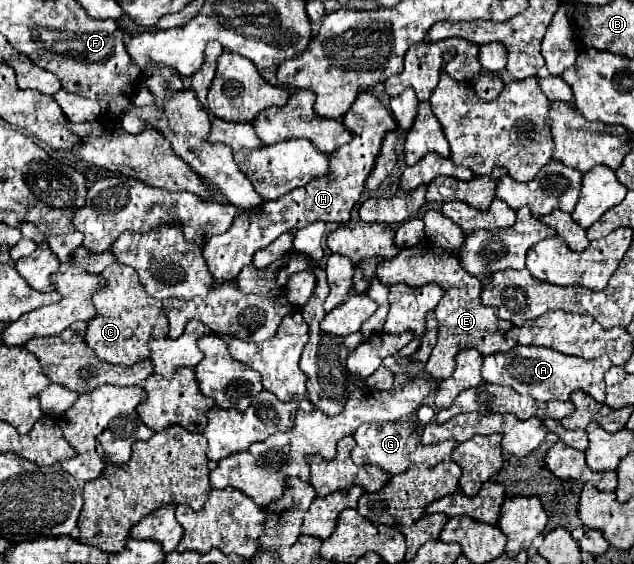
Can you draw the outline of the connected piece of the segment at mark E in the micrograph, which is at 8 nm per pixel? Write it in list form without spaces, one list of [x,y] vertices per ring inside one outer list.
[[[421,240],[419,244],[415,244],[411,248],[399,250],[397,258],[379,262],[375,274],[385,286],[403,282],[407,286],[419,288],[419,286],[425,286],[425,282],[433,282],[443,288],[445,298],[441,298],[441,302],[437,306],[437,324],[439,324],[437,344],[433,348],[429,360],[425,362],[425,370],[431,378],[437,378],[437,380],[449,378],[449,374],[453,374],[453,370],[455,370],[455,354],[465,348],[475,348],[485,356],[485,354],[505,352],[515,346],[515,342],[509,342],[505,338],[505,330],[509,330],[513,324],[497,318],[493,308],[481,306],[481,302],[479,302],[481,282],[461,268],[455,254],[435,246],[433,242]]]

